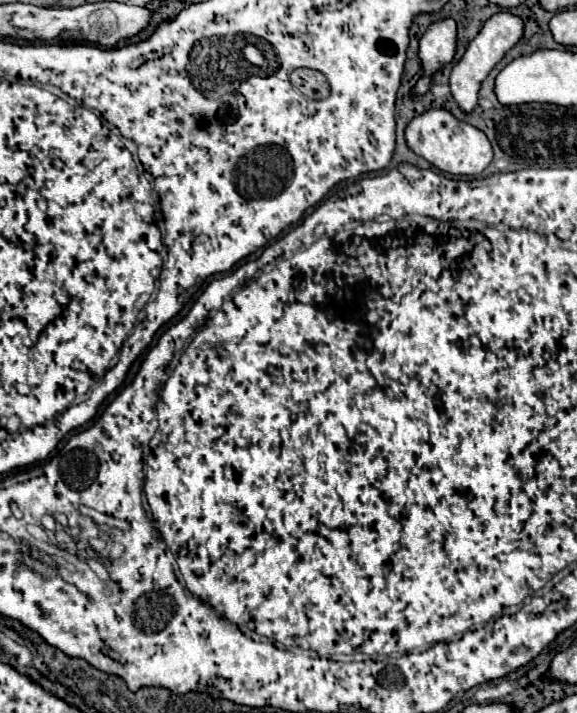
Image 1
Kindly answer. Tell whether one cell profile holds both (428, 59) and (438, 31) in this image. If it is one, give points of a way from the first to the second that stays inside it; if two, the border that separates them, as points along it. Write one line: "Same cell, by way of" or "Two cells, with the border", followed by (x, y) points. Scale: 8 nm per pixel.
Same cell, by way of (435, 45)

